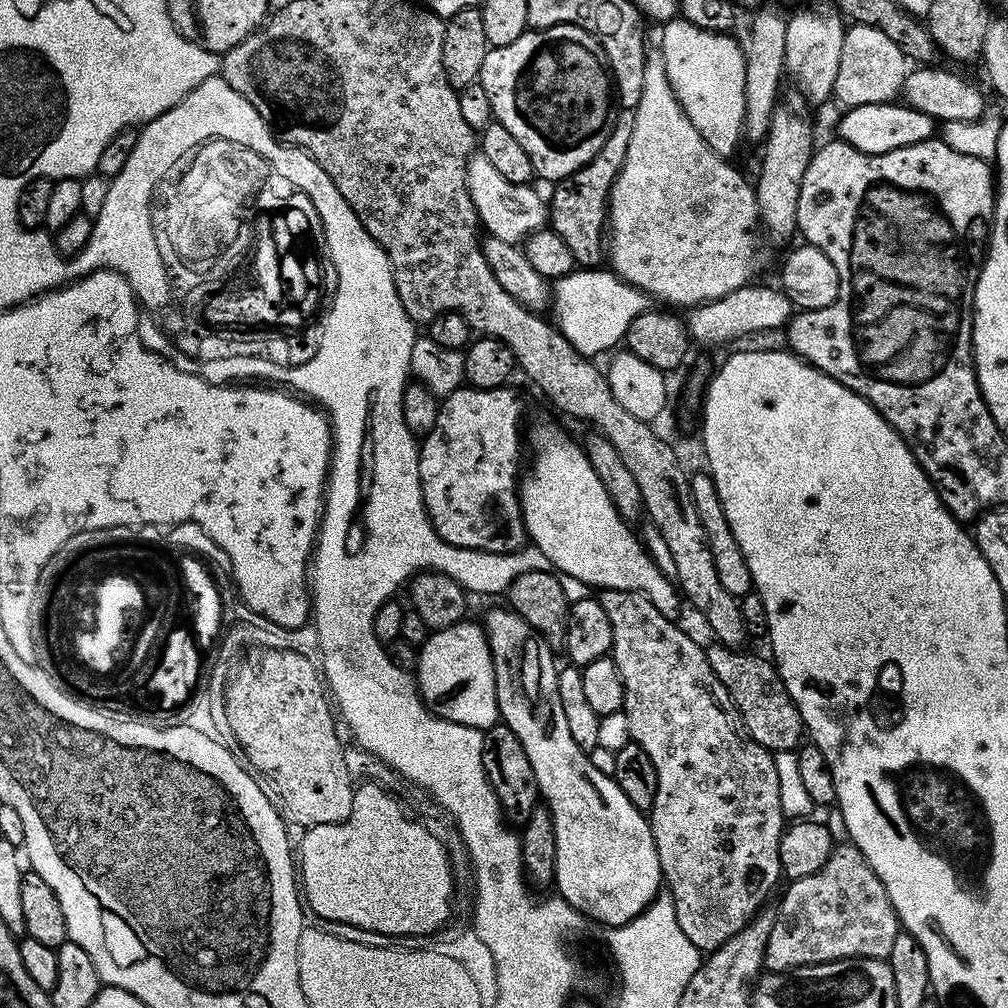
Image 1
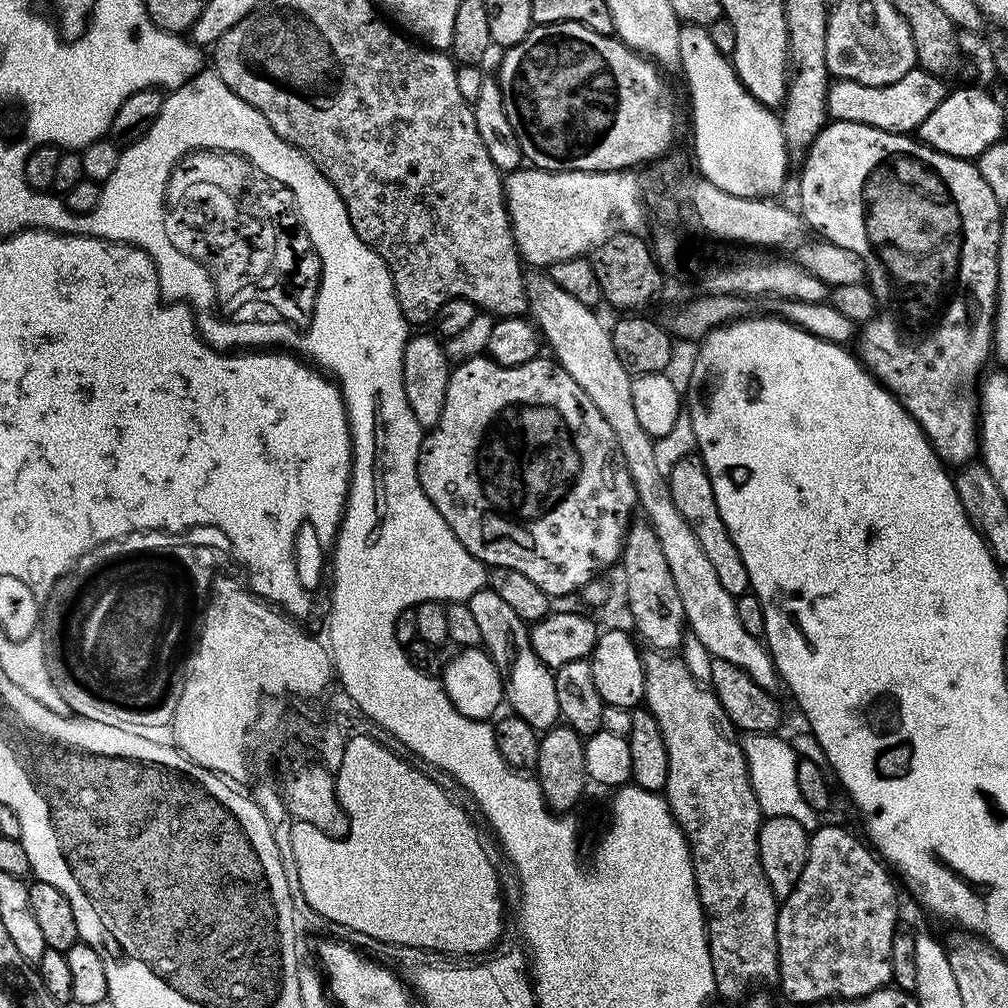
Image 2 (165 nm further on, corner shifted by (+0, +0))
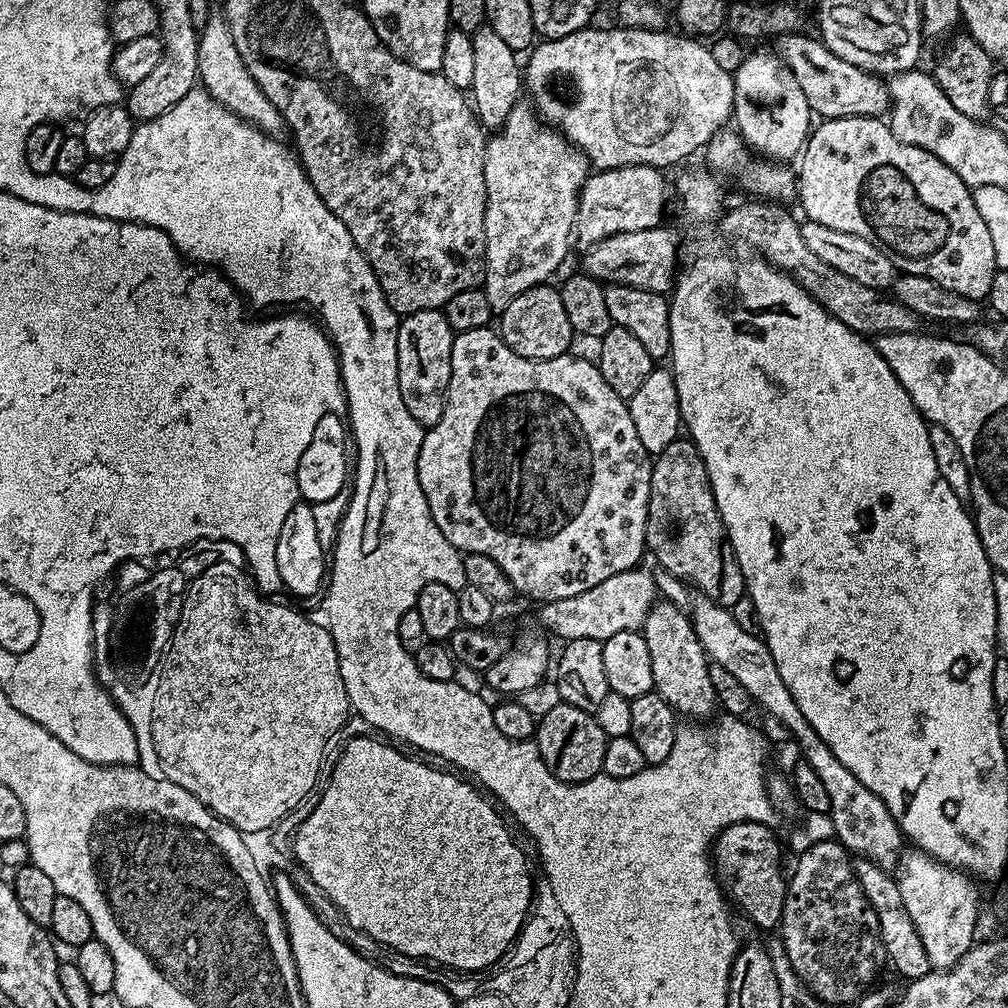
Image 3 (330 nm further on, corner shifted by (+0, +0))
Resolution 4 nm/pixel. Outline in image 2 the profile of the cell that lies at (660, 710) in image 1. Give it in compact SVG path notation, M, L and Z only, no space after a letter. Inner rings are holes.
M648 650L643 653L643 658L646 678L643 703L650 714L654 714L658 730L662 730L668 759L663 795L692 849L694 878L704 911L704 924L708 928L708 949L712 955L716 992L724 1000L740 1002L753 991L752 984L775 981L780 970L776 925L778 901L770 890L770 882L766 882L766 874L758 858L762 813L750 782L748 760L744 757L744 746L738 739L737 729L724 713L715 692L697 682L690 670L686 670L679 655L664 650Z

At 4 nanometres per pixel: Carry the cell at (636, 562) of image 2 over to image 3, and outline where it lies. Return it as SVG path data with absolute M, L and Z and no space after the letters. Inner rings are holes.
M656 602L644 620L642 634L650 650L650 670L654 670L652 687L677 713L708 712L716 704L710 682L710 657L694 630L689 613L676 604Z

